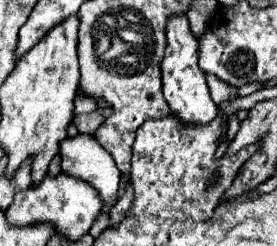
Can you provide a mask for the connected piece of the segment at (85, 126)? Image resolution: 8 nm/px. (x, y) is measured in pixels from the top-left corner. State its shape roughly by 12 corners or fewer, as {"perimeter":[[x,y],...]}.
{"perimeter":[[94,110],[78,114],[74,124],[78,132],[94,134],[104,122],[104,116]]}

